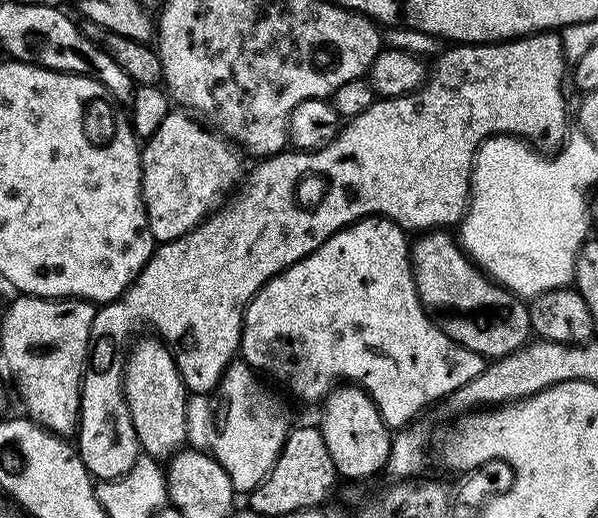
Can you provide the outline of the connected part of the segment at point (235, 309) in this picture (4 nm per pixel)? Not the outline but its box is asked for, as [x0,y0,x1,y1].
[74,33,570,481]

